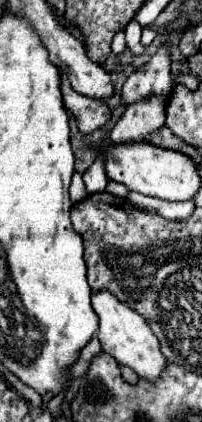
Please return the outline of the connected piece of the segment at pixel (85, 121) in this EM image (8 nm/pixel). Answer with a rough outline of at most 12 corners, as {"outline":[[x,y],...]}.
{"outline":[[60,72],[64,106],[80,134],[96,132],[110,118],[106,102],[80,96]]}

